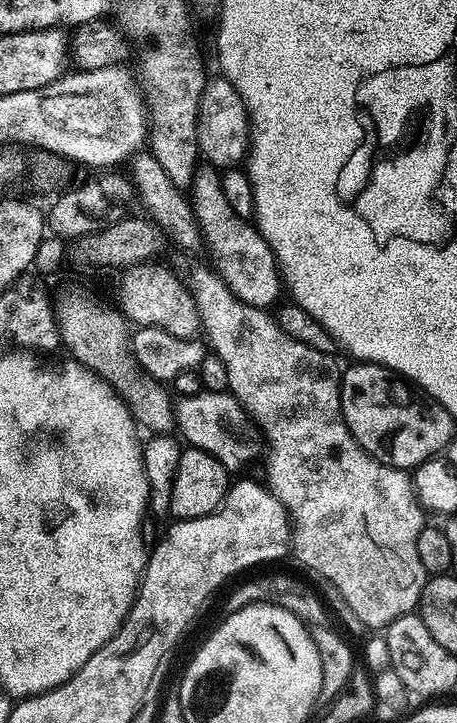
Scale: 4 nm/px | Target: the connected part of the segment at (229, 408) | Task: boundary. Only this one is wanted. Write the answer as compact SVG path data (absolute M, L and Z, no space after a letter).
M201 390L193 396L179 397L174 404L174 428L185 445L218 458L218 462L222 462L222 466L229 470L246 467L255 458L256 447L262 444L261 437L248 419L248 413L229 391Z

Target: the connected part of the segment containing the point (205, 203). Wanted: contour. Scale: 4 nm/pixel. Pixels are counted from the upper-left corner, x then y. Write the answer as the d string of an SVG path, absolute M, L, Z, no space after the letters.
M207 162L201 163L192 176L190 203L192 211L196 213L196 225L200 228L203 247L208 247L207 259L222 282L242 302L255 308L271 309L281 299L280 292L282 296L282 281L276 259L255 223L242 219L234 214L234 210L230 210L230 202L226 202L226 194L222 194L220 172Z

